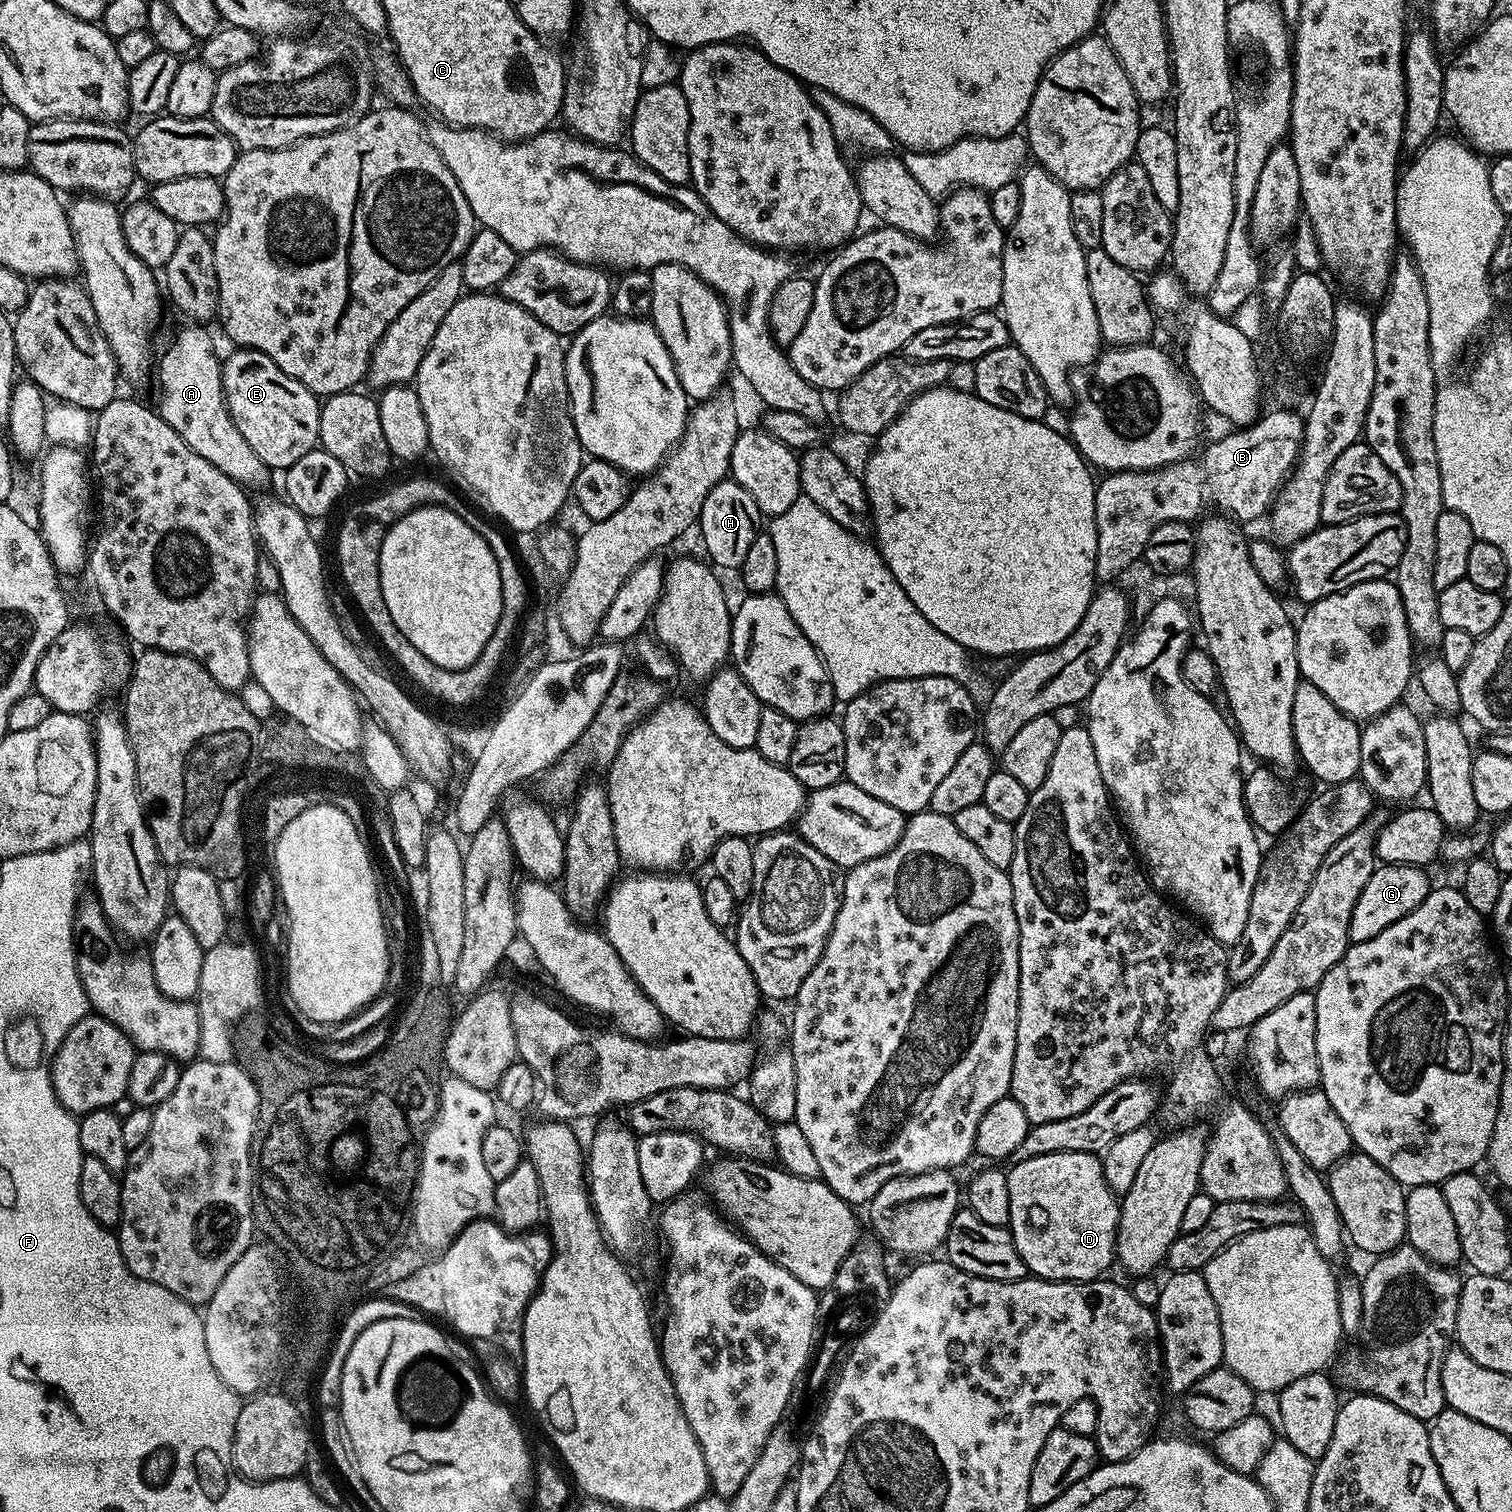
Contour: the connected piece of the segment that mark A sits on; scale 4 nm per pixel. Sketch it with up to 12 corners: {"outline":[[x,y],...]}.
{"outline":[[207,327],[159,357],[164,419],[245,490],[270,469],[238,434]]}

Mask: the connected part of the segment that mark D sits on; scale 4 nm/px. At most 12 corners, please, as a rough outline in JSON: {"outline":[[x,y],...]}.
{"outline":[[1099,1155],[1007,1169],[1012,1241],[1033,1277],[1105,1275],[1120,1200]]}

